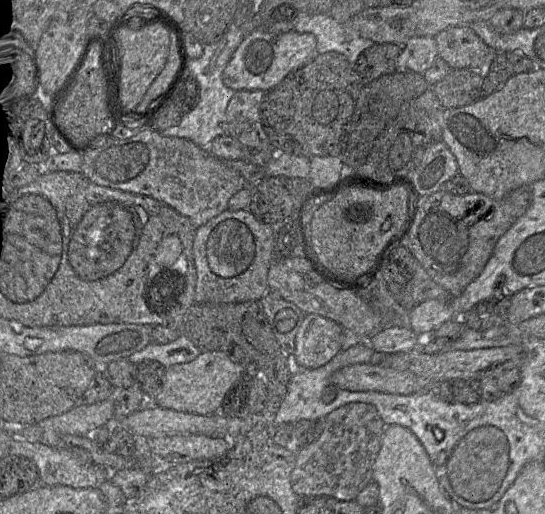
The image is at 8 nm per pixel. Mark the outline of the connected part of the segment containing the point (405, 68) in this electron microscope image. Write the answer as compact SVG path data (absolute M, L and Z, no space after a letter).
M418 37L403 45L397 60L397 71L424 74L439 57L434 37Z

